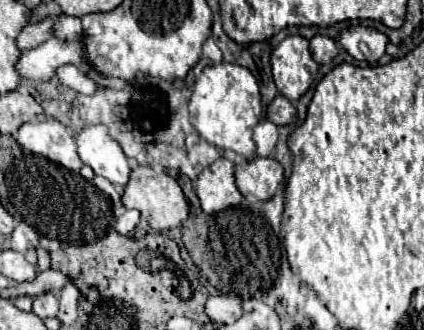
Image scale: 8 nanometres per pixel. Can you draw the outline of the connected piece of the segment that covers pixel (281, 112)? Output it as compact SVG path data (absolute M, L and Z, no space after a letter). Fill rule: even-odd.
M277 95L267 107L267 119L275 125L289 125L297 119L297 109L287 97Z

